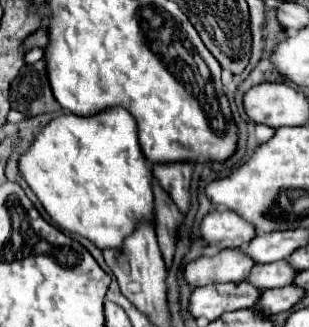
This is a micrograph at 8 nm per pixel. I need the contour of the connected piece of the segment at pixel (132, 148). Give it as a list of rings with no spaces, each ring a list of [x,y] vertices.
[[[111,107],[91,117],[65,113],[49,121],[39,131],[29,151],[19,159],[19,171],[43,203],[45,211],[63,231],[89,239],[101,251],[123,247],[125,237],[131,235],[141,221],[147,219],[155,223],[155,201],[151,187],[153,175],[139,147],[137,123],[123,107]]]

